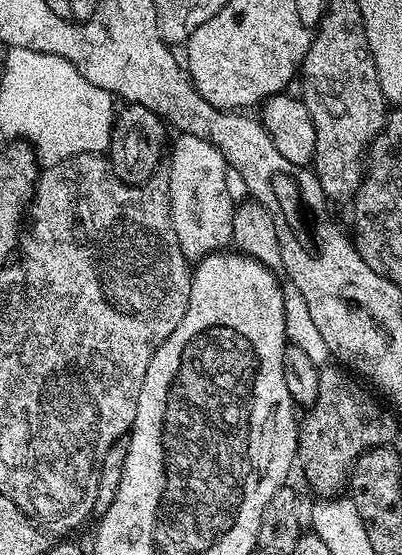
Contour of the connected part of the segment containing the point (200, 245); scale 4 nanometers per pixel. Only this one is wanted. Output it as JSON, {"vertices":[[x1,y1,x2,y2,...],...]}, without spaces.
{"vertices":[[182,135,179,140,168,155,170,208,187,259,201,261,231,246,236,202,230,196,230,183,226,180,228,164,221,149,195,135]]}

